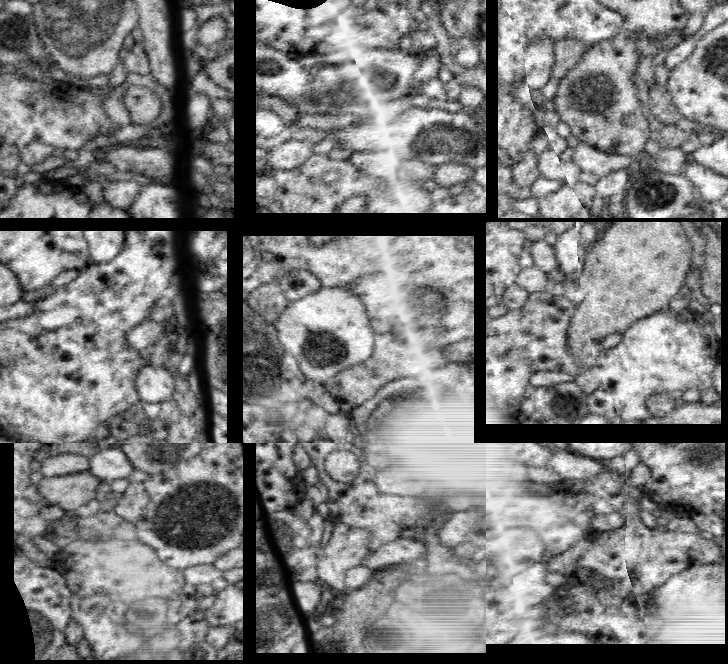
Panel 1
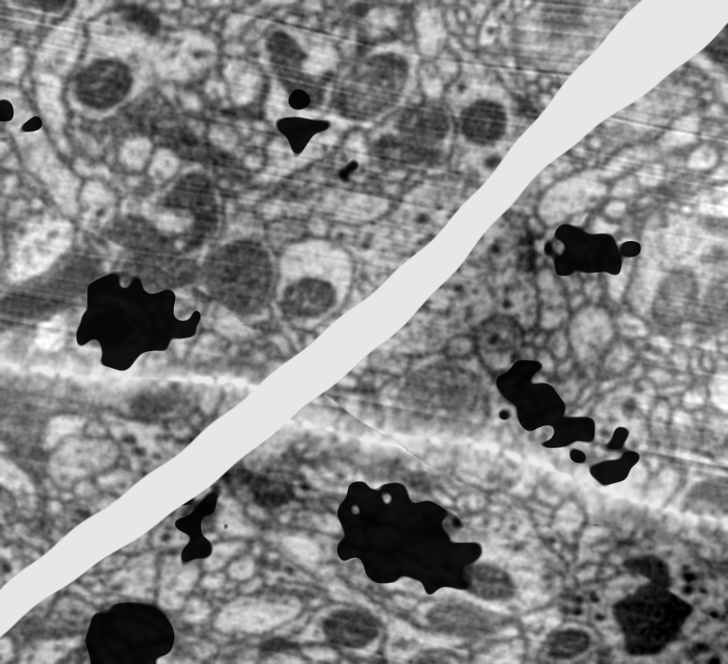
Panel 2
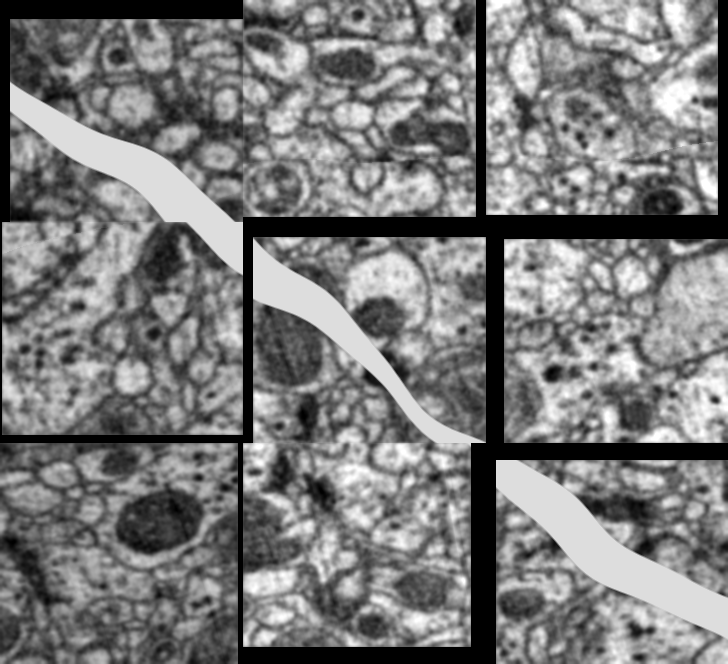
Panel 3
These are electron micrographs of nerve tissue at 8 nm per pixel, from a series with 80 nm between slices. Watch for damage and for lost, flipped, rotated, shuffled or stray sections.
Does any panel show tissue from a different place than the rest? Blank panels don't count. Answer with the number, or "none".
none

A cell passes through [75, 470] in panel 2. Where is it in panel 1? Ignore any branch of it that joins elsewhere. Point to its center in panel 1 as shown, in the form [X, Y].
[71, 493]

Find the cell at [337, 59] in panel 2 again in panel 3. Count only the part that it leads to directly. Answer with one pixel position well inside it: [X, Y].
[288, 61]

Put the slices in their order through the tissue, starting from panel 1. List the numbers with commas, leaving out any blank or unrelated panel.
1, 3, 2

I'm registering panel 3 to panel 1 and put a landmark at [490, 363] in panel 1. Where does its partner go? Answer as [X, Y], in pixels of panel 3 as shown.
[554, 378]

